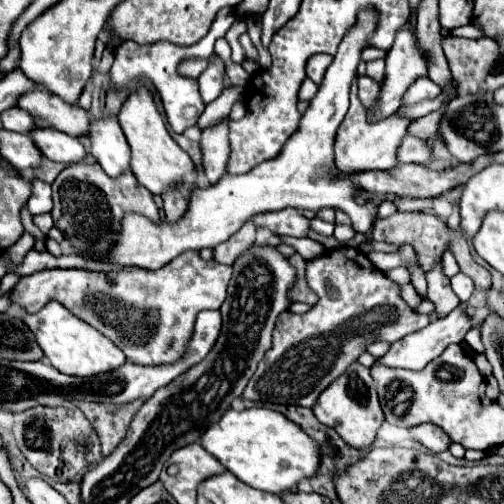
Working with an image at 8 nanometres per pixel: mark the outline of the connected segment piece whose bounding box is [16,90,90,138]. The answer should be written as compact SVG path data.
M34 90L26 96L20 96L16 106L28 110L44 128L56 128L74 138L90 136L90 112L76 104L64 102L54 94L50 96Z

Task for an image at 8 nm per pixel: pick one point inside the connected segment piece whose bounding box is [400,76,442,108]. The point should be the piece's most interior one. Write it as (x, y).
(422, 88)

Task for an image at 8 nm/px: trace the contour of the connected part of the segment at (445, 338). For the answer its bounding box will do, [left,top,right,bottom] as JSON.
[378,310,472,370]

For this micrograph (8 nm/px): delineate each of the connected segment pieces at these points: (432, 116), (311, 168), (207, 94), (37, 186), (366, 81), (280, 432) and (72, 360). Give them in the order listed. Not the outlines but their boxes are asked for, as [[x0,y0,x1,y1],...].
[[408,102,448,138],[104,8,380,270],[198,58,226,104],[28,178,52,214],[358,76,378,108],[200,407,320,494],[20,302,126,378]]

